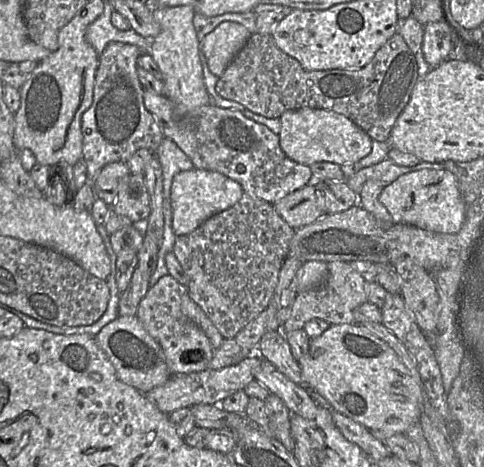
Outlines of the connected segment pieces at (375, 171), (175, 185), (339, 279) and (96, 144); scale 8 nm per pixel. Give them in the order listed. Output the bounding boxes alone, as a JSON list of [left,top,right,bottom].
[[346,158,445,194],[171,168,241,236],[282,260,366,335],[83,42,165,183]]

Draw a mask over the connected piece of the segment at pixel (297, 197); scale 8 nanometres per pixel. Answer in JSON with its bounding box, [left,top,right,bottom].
[273,184,324,230]

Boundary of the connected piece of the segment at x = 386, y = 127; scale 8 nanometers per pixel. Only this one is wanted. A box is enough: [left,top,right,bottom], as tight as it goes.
[215,32,418,142]

